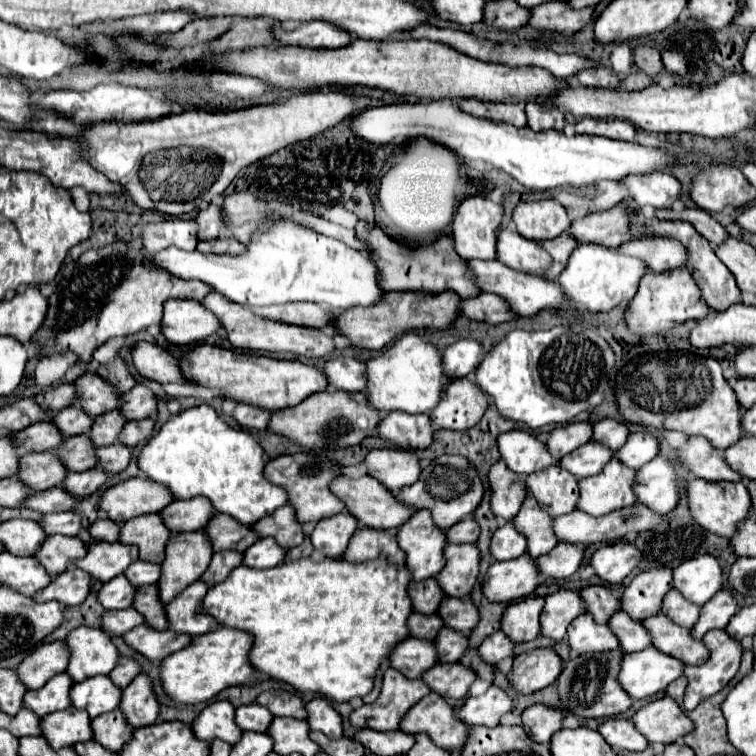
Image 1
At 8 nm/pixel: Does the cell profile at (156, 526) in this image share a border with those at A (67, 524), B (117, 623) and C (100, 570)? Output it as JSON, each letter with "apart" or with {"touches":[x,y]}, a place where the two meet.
{"A":"apart","B":"apart","C":{"touches":[132,544]}}

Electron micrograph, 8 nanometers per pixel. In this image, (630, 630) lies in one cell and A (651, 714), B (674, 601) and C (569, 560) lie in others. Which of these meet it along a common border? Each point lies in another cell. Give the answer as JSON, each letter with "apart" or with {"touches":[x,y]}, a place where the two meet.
{"A":"apart","B":"apart","C":"apart"}

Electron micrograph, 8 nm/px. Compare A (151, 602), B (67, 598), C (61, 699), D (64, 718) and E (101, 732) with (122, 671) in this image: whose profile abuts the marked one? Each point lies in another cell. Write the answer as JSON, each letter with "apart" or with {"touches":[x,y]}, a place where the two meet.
{"A":"apart","B":"apart","C":"apart","D":"apart","E":"apart"}

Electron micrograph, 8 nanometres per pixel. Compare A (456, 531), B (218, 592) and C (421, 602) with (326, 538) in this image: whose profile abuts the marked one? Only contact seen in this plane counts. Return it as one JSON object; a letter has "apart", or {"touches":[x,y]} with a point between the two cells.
{"A":"apart","B":{"touches":[331,557]},"C":"apart"}

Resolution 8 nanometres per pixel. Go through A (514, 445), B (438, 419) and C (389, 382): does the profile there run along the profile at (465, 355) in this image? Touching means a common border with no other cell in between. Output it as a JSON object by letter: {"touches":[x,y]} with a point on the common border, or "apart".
{"A":"apart","B":{"touches":[459,377]},"C":{"touches":[443,366]}}

